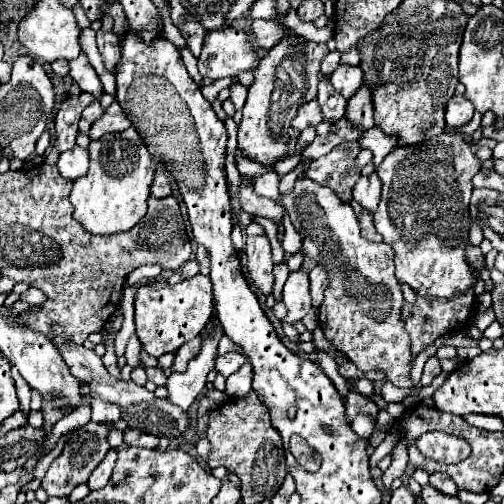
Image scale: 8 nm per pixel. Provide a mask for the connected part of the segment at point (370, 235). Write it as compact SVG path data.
M363 209L363 213L361 213L361 217L359 217L359 223L361 227L361 235L365 239L371 242L382 242L383 238L377 231L375 231L375 225L373 223L373 215L367 211L367 209Z

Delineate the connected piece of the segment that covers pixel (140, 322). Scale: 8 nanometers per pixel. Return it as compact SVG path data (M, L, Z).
M195 275L191 279L185 279L177 285L167 285L163 289L141 287L135 297L135 333L149 355L161 357L163 353L177 351L183 343L197 337L201 329L207 325L211 311L211 279L205 275Z

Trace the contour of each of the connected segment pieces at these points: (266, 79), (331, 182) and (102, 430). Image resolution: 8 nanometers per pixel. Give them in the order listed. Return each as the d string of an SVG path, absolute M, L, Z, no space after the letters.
M289 37L281 45L275 45L261 61L255 73L255 83L249 87L249 95L243 107L243 119L239 125L237 147L245 153L247 159L275 165L281 161L289 147L289 127L297 109L317 97L317 73L323 57L329 53L325 43L311 43L303 37Z
M341 143L331 153L311 161L307 177L335 191L341 201L349 203L353 187L361 177L361 169L355 165L355 159L361 151L359 143Z
M87 423L85 427L79 427L71 433L69 443L65 445L63 453L51 463L47 475L43 477L41 489L45 489L45 493L49 497L67 497L77 485L85 483L89 479L89 475L93 473L93 469L103 461L103 457L109 451L109 443L107 443L107 433L111 427L101 425L101 423Z

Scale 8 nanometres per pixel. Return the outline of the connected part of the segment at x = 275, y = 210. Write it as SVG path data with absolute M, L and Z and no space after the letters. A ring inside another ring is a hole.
M251 177L247 181L241 181L239 203L241 203L241 209L245 213L253 213L257 217L267 217L267 219L271 219L275 223L279 223L283 219L283 207L279 207L275 201L271 201L267 197L255 195Z

